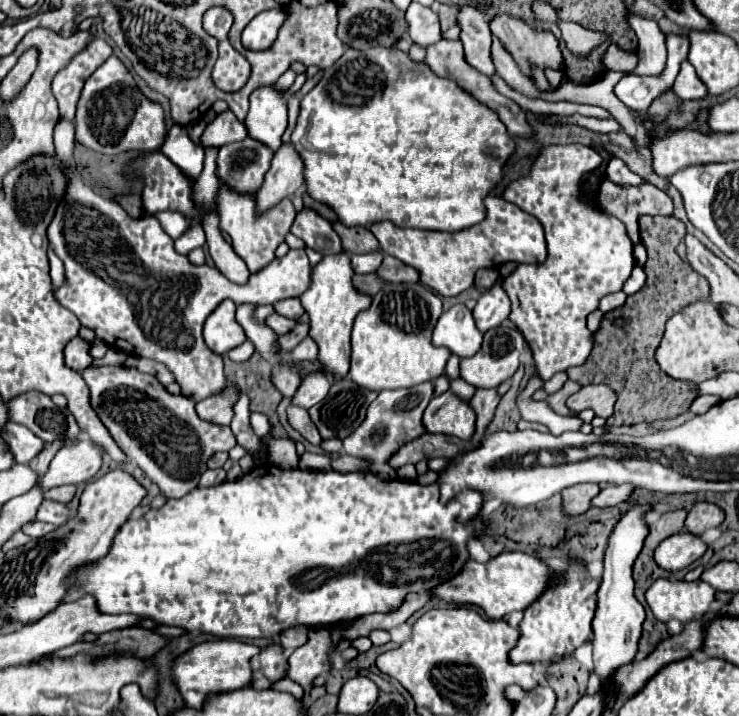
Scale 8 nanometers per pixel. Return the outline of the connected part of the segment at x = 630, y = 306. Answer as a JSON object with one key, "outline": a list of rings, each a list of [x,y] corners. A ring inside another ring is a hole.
{"outline":[[[641,216],[639,218],[641,242],[647,248],[645,286],[627,296],[627,302],[601,320],[599,330],[593,334],[593,350],[585,364],[569,368],[567,376],[577,384],[609,384],[617,392],[617,402],[613,414],[607,418],[609,426],[621,424],[639,424],[655,422],[665,418],[675,418],[689,410],[691,402],[697,398],[699,386],[695,382],[675,380],[663,374],[655,362],[655,346],[659,346],[663,326],[669,320],[669,314],[677,314],[693,302],[709,298],[709,282],[701,274],[693,272],[687,262],[683,262],[675,248],[685,236],[685,224],[675,216]],[[613,318],[629,318],[629,324],[623,328],[613,326]]]}

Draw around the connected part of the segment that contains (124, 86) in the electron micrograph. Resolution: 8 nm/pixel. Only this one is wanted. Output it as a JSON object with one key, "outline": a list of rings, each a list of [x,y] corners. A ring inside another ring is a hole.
{"outline":[[[113,54],[85,82],[77,106],[75,138],[101,154],[119,154],[127,150],[155,152],[167,138],[163,106],[143,96],[125,64]]]}

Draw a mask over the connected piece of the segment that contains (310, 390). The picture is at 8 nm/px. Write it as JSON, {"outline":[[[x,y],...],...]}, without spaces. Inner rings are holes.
{"outline":[[[309,374],[309,378],[301,380],[301,390],[293,396],[293,404],[301,408],[311,408],[321,402],[331,388],[331,382],[321,374]]]}

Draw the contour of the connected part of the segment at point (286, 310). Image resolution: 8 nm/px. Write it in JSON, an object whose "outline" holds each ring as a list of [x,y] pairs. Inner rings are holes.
{"outline":[[[299,298],[281,300],[281,302],[275,304],[275,310],[277,310],[277,314],[281,314],[281,316],[285,316],[285,318],[293,318],[293,320],[299,320],[299,318],[305,314]]]}

